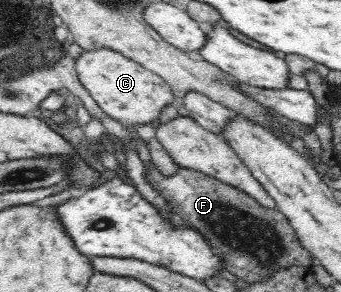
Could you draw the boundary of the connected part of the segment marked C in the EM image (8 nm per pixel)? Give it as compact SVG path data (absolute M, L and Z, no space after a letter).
M111 48L82 50L75 60L75 69L79 81L98 107L125 127L154 124L164 106L175 104L174 94L164 79Z

